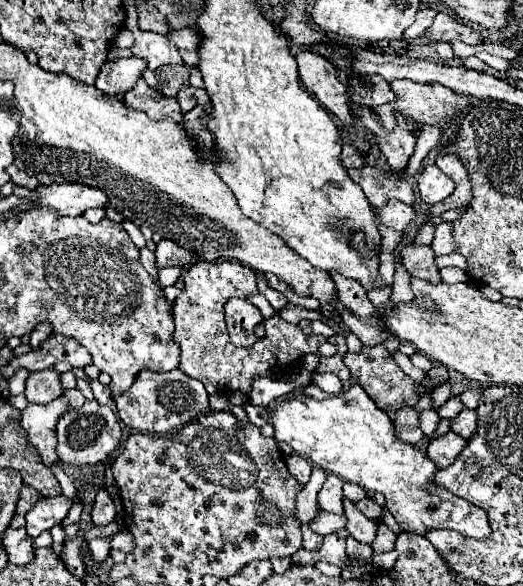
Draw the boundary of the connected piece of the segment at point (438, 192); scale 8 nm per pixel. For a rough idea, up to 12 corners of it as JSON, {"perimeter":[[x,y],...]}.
{"perimeter":[[435,164],[421,170],[417,188],[423,202],[437,204],[455,184]]}

